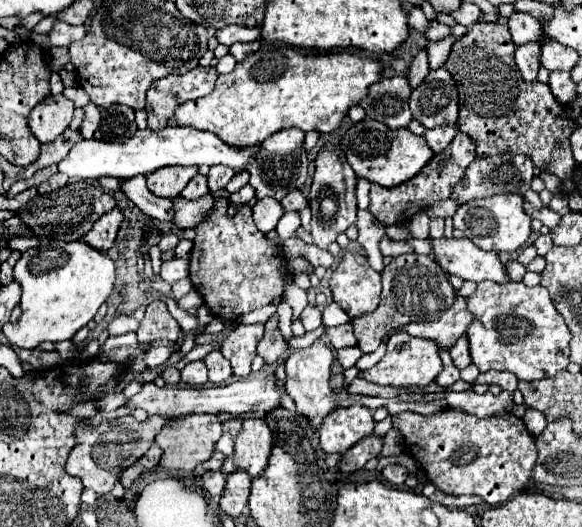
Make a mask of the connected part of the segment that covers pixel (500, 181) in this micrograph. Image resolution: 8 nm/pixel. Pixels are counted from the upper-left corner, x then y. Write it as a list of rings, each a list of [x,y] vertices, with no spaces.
[[[496,155],[486,159],[474,159],[466,169],[464,179],[460,179],[452,189],[452,199],[456,199],[458,205],[464,205],[468,201],[500,193],[524,195],[530,189],[532,179],[534,179],[534,163],[532,159],[528,159],[528,155]]]

